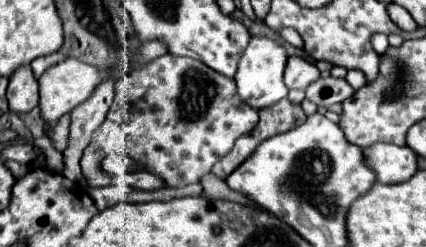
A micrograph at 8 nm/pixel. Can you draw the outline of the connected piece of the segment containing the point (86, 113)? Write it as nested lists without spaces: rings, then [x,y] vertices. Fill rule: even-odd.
[[[103,81],[93,91],[93,95],[87,101],[83,101],[83,105],[79,105],[71,111],[71,143],[69,143],[69,149],[63,153],[63,157],[65,157],[63,175],[71,177],[71,181],[81,183],[79,159],[83,155],[83,149],[89,145],[91,133],[101,125],[107,111],[111,109],[113,95],[115,95],[115,83]]]

